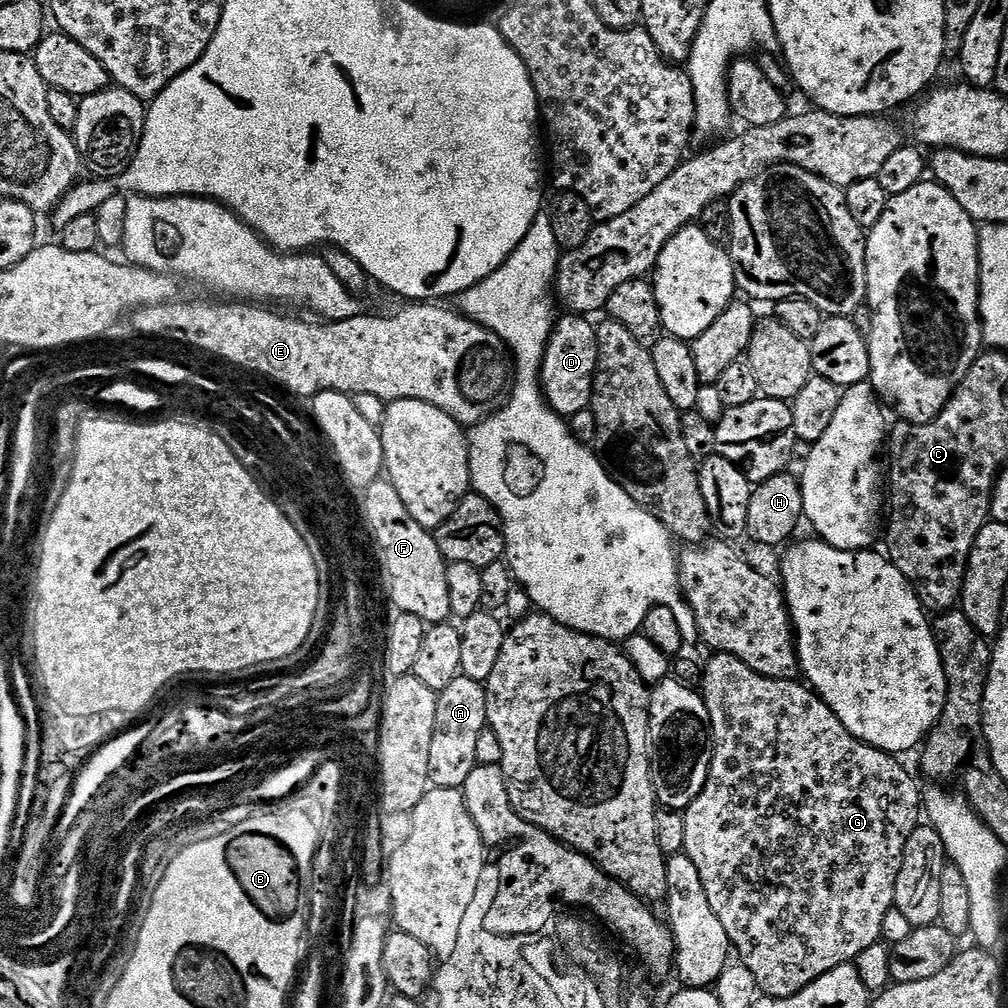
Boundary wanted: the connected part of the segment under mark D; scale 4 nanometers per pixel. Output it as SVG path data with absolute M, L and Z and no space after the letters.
M564 314L555 321L544 361L540 367L540 386L548 407L562 418L570 418L579 411L586 411L592 403L592 387L596 377L597 325L580 314Z

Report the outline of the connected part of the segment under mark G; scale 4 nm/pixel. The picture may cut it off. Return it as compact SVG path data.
M717 652L709 657L708 665L704 668L702 695L706 702L706 710L710 714L712 765L710 766L710 774L706 778L706 786L702 786L702 794L698 794L698 798L694 798L694 802L690 802L690 806L683 811L686 822L686 842L684 843L683 855L688 856L690 862L694 862L694 867L698 869L698 874L702 874L702 886L706 886L706 898L710 898L710 906L714 910L714 914L718 914L718 922L722 922L722 927L726 930L728 943L734 949L735 955L736 952L740 955L737 956L739 963L747 966L750 974L754 974L761 993L766 996L793 996L806 986L810 986L810 982L822 978L822 974L826 974L843 964L853 963L858 958L858 954L862 954L862 950L866 950L866 946L874 946L881 939L882 922L896 902L898 870L902 866L902 854L906 850L906 842L910 838L910 834L914 834L914 830L922 820L922 788L921 785L916 785L915 778L896 761L899 759L895 755L883 752L881 748L871 748L868 744L863 744L857 736L850 734L850 730L846 730L846 726L842 726L842 722L833 714L830 706L826 706L826 702L820 699L807 683L801 682L799 679L775 680L774 678L766 678L762 674L750 670L750 666L746 666L746 662L742 662L725 652Z

